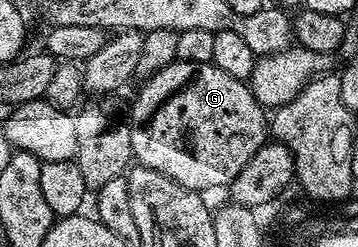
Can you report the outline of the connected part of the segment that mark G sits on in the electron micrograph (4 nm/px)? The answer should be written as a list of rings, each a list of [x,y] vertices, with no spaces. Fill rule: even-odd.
[[[176,59],[171,65],[161,67],[139,86],[135,102],[129,105],[134,160],[140,166],[152,168],[185,188],[204,191],[215,189],[218,185],[230,186],[241,167],[245,167],[245,163],[249,163],[249,159],[253,159],[253,155],[257,155],[257,151],[268,140],[269,117],[264,106],[251,94],[250,84],[233,79],[233,75],[225,75],[225,71],[215,65]]]

